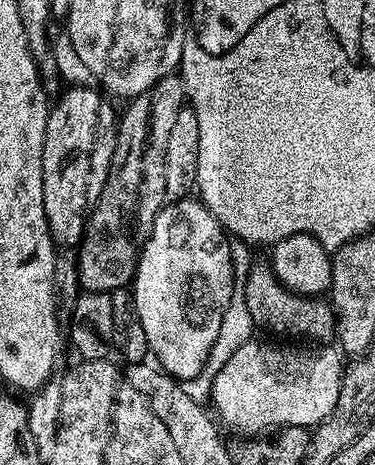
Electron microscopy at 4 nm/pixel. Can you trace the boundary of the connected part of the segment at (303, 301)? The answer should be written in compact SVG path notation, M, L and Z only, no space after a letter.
M255 261L250 267L248 276L244 283L246 299L248 300L248 312L252 312L252 320L255 327L271 330L274 334L291 334L294 338L311 338L311 343L326 344L335 337L336 334L336 315L333 305L325 297L307 296L304 294L293 294L287 286L282 286L278 282L278 277L270 269L265 261Z

